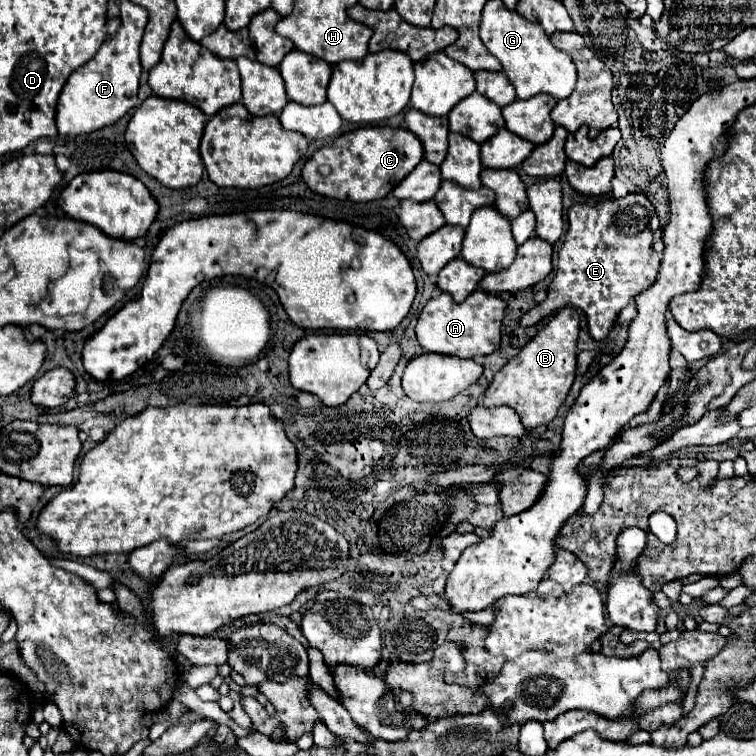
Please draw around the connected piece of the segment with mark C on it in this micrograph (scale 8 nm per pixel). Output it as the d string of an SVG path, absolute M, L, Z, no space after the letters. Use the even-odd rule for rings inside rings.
M359 127L355 131L343 133L335 137L329 145L321 147L313 153L313 157L303 167L305 183L321 195L333 199L349 199L349 201L373 201L381 199L393 191L393 187L415 169L415 165L423 159L421 141L407 129L393 127ZM329 165L331 173L321 175L319 167Z

